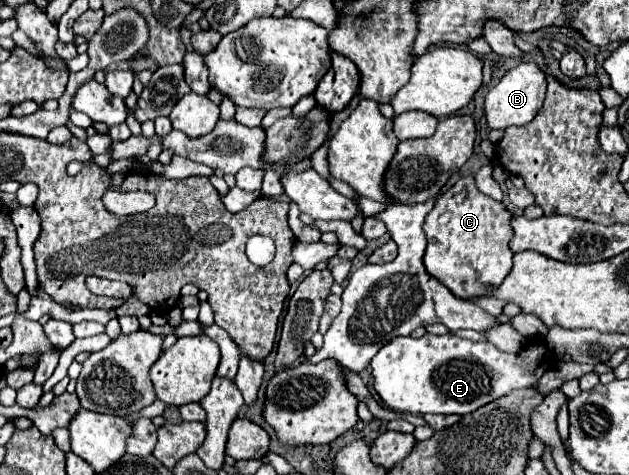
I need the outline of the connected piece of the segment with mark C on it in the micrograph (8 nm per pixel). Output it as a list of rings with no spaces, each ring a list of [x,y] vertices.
[[[471,176],[461,178],[443,196],[437,198],[433,210],[423,222],[427,236],[425,268],[443,286],[447,286],[457,298],[471,300],[487,296],[497,288],[513,268],[513,254],[509,242],[513,228],[509,224],[511,212],[501,202],[481,194]]]

